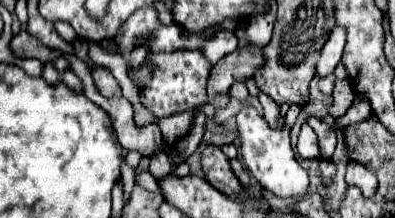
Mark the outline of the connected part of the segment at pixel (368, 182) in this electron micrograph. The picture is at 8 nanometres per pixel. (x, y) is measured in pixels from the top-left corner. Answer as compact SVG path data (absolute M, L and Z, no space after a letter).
M353 161L347 167L349 167L347 175L345 175L347 185L357 185L363 191L365 197L371 197L375 193L375 189L377 189L377 177L371 171L363 169L361 165L357 165Z

